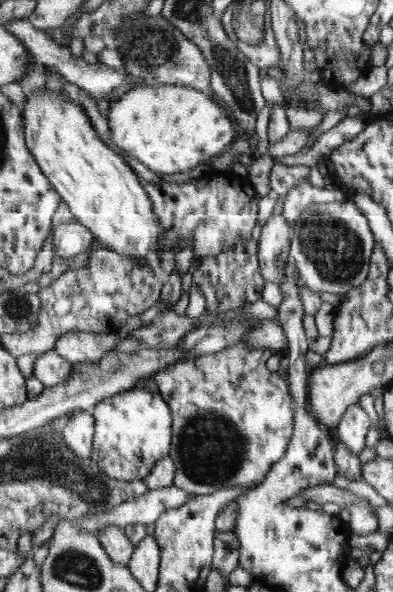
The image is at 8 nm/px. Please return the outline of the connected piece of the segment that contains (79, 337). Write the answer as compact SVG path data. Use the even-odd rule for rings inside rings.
M75 331L63 334L55 350L68 361L93 364L117 347L120 338L107 333Z

